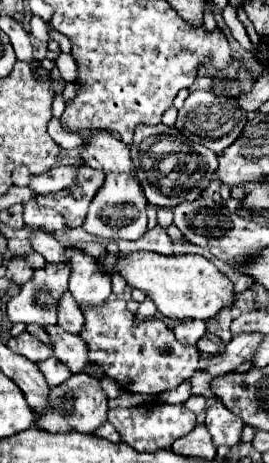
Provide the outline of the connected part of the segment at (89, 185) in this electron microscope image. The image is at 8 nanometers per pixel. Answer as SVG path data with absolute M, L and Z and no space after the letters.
M81 164L77 182L69 186L69 190L37 196L37 204L59 210L67 220L67 228L77 228L85 220L89 204L95 198L97 190L103 186L103 182L105 174L101 174L101 170L93 170L91 166Z

